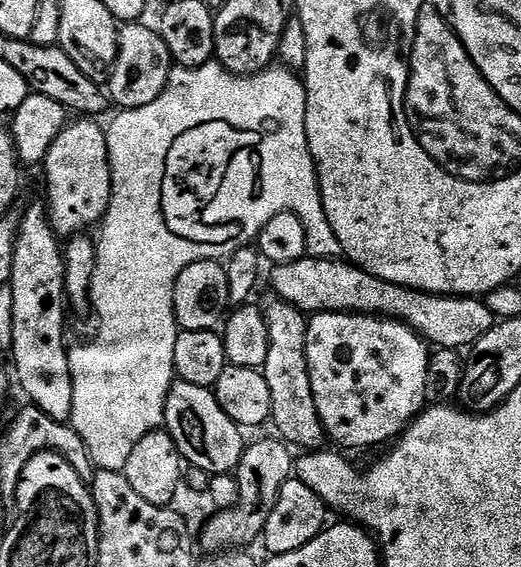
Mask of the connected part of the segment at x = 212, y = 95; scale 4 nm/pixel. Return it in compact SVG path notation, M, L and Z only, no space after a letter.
M211 62L199 68L171 67L168 86L164 86L164 94L156 98L156 102L148 102L148 106L127 108L119 111L118 117L105 129L110 155L110 173L112 174L112 195L106 215L100 221L102 237L97 237L97 256L95 274L91 282L90 302L93 315L98 315L98 333L91 344L82 344L79 348L71 347L70 373L72 374L72 414L69 425L80 434L86 447L85 455L95 464L95 469L103 472L122 472L128 462L132 450L136 450L136 442L140 442L148 434L159 431L166 422L166 399L168 390L174 385L174 355L176 354L176 338L180 331L178 320L174 317L174 291L176 282L188 266L205 260L225 261L242 247L257 241L264 226L276 214L291 212L304 222L306 231L306 250L315 260L332 260L342 256L342 247L332 230L332 222L328 222L328 214L322 209L322 195L318 185L318 171L308 146L306 133L306 85L298 80L293 71L281 66L265 68L254 76L233 76L221 64Z

